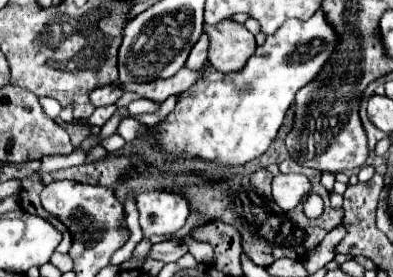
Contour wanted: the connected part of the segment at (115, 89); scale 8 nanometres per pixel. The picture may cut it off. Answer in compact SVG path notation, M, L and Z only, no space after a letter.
M110 83L110 85L104 85L104 87L98 87L92 91L90 95L90 101L94 103L94 107L104 107L104 105L112 105L116 103L120 97L122 97L124 89L122 89L122 83Z

